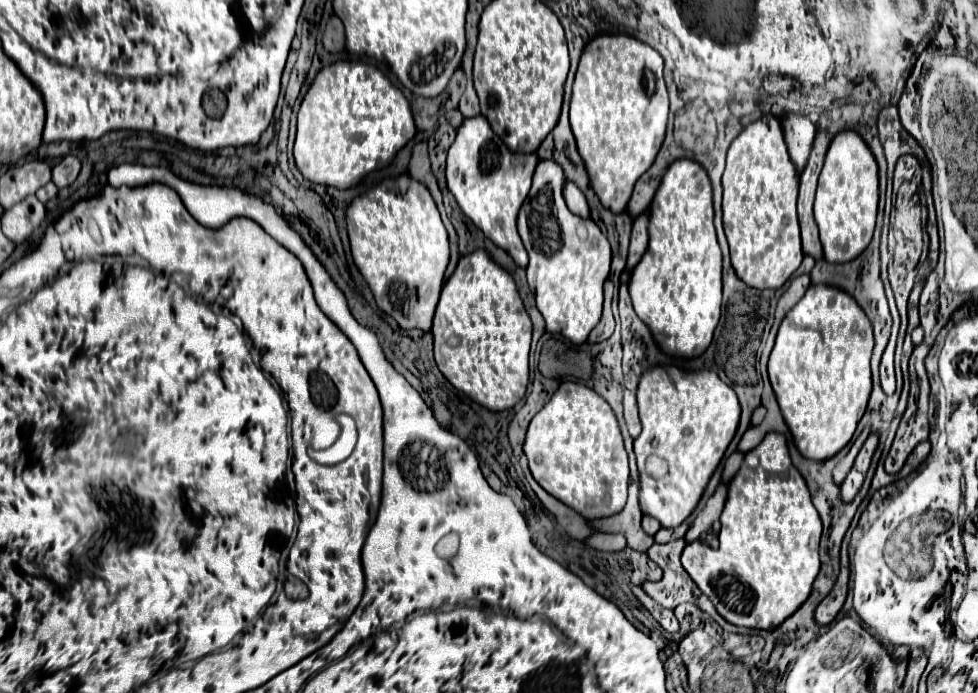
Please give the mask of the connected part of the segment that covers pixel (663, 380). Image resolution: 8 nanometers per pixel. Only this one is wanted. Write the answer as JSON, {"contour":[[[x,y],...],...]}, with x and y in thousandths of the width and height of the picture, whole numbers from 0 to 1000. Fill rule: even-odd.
{"contour":[[[690,528],[682,531],[666,531],[655,543],[653,563],[651,563],[651,580],[653,580],[653,603],[657,612],[655,626],[649,632],[649,658],[653,672],[653,724],[657,742],[664,742],[676,753],[678,762],[690,762],[694,759],[713,730],[715,719],[719,716],[719,707],[735,672],[745,638],[749,635],[758,586],[754,577],[754,569],[747,557],[737,551],[737,545],[727,534],[715,534],[715,537],[696,537]],[[664,655],[674,655],[684,667],[684,681],[678,690],[666,690],[660,681],[660,664]]]}

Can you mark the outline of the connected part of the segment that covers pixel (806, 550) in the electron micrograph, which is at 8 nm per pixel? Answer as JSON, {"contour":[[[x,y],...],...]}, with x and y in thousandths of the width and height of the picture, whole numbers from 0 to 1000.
{"contour":[[[794,623],[782,629],[782,635],[762,655],[758,678],[745,696],[745,716],[737,739],[735,785],[729,791],[719,776],[700,788],[696,811],[704,831],[713,840],[719,857],[723,857],[733,883],[752,903],[792,909],[827,863],[831,840],[837,828],[837,773],[839,747],[829,724],[823,693],[809,670],[803,632]]]}

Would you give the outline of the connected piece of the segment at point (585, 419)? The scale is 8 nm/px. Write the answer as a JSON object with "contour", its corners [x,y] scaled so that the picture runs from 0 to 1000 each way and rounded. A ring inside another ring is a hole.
{"contour":[[[576,551],[547,597],[535,644],[547,693],[596,747],[619,747],[637,736],[643,701],[643,667],[625,586],[604,560]]]}

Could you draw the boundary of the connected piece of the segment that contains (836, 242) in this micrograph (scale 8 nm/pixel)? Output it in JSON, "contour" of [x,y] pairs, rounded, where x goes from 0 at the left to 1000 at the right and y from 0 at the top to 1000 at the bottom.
{"contour":[[[872,188],[856,193],[844,225],[844,240],[837,254],[831,300],[846,378],[868,378],[889,355],[895,329],[897,289],[899,289],[897,234],[889,211]]]}

